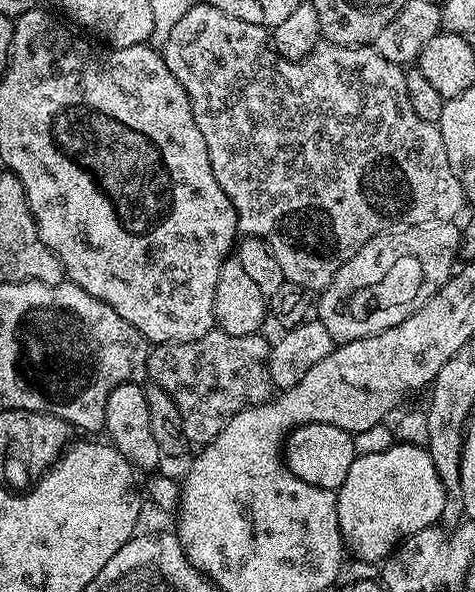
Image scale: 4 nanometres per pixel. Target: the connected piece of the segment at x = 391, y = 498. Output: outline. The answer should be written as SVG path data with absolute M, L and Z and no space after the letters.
M396 443L385 451L377 451L377 455L356 456L353 467L349 467L349 475L345 475L345 483L341 483L337 490L335 499L346 552L361 561L382 562L404 537L432 528L442 518L447 499L448 495L437 475L437 467L433 467L433 459L422 445Z

